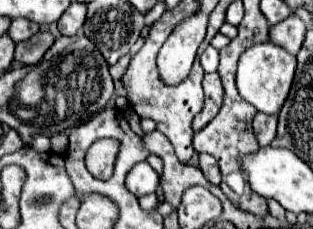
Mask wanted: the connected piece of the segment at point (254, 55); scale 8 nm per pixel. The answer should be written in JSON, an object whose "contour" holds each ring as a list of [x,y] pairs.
{"contour":[[[267,41],[261,45],[253,45],[241,55],[239,69],[237,69],[237,89],[239,89],[239,95],[247,103],[251,103],[257,111],[277,115],[277,111],[281,111],[287,99],[289,87],[293,83],[293,75],[295,75],[295,57],[285,49]]]}

